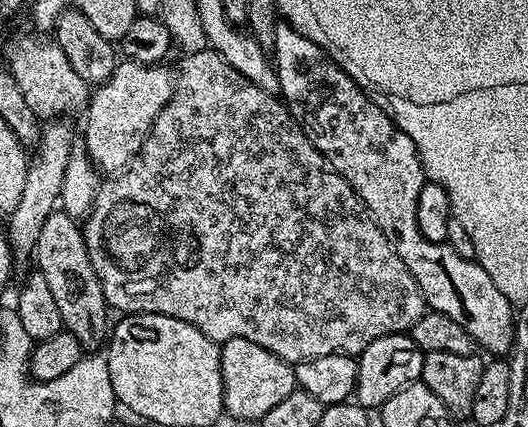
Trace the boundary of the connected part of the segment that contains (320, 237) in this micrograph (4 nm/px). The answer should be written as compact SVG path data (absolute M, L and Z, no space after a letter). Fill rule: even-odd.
M213 50L192 51L184 54L182 57L184 59L179 63L179 72L176 70L173 75L173 86L169 101L165 105L165 109L161 109L157 121L153 121L151 131L145 137L141 149L124 170L118 172L114 177L108 178L111 179L108 183L107 180L100 182L95 193L95 200L91 206L91 211L81 223L85 245L89 253L89 261L93 261L93 269L101 281L101 289L103 290L103 296L108 308L115 310L116 307L119 313L150 313L152 315L177 317L181 321L185 321L189 325L201 329L201 333L205 333L205 337L209 337L214 343L220 345L231 338L248 339L261 349L265 349L272 357L281 359L288 365L294 365L306 359L325 357L326 355L354 355L357 357L366 347L373 345L373 341L377 341L377 337L410 332L411 326L423 316L424 311L428 310L427 302L423 300L423 294L413 277L413 273L409 273L405 261L401 261L401 257L397 257L397 249L391 244L389 237L385 237L385 233L381 233L377 221L371 216L369 209L361 201L359 194L349 185L349 181L345 181L345 177L341 177L341 173L333 170L327 158L311 144L309 137L303 132L302 125L292 117L291 110L289 110L287 104L283 102L279 95L271 95L265 89L253 85L253 81L241 77L241 73L237 73L237 69L233 69L233 65L229 65L229 61L225 61L225 57L221 57Z

